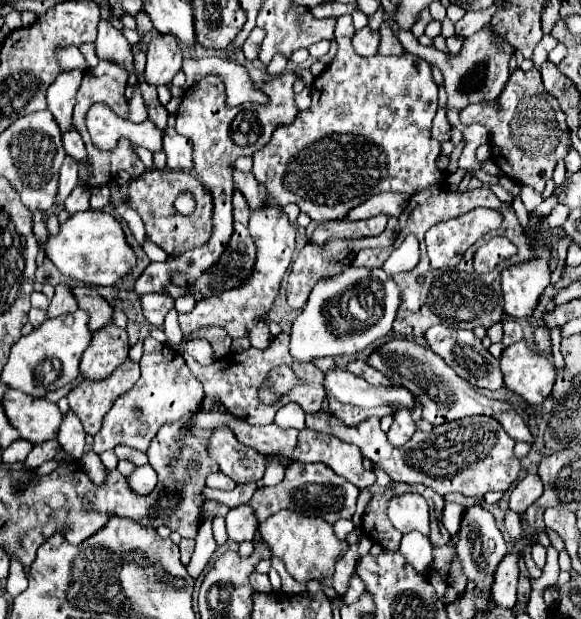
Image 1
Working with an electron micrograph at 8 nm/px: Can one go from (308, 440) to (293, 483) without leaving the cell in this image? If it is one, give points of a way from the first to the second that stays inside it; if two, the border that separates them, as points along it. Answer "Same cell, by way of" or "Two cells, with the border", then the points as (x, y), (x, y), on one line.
Two cells, with the border (286, 466), (294, 462), (304, 464), (324, 463), (337, 475), (344, 477), (349, 483), (356, 485), (360, 490)

